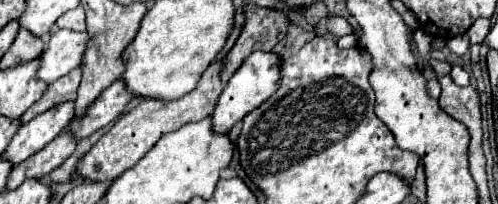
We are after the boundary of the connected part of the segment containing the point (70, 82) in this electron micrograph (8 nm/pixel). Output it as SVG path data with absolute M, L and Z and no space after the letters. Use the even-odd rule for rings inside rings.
M81 66L71 70L69 74L61 76L59 80L55 80L53 84L49 84L47 92L21 116L21 122L29 122L31 118L35 118L37 114L65 102L65 100L75 100L77 98L77 86L81 82Z

